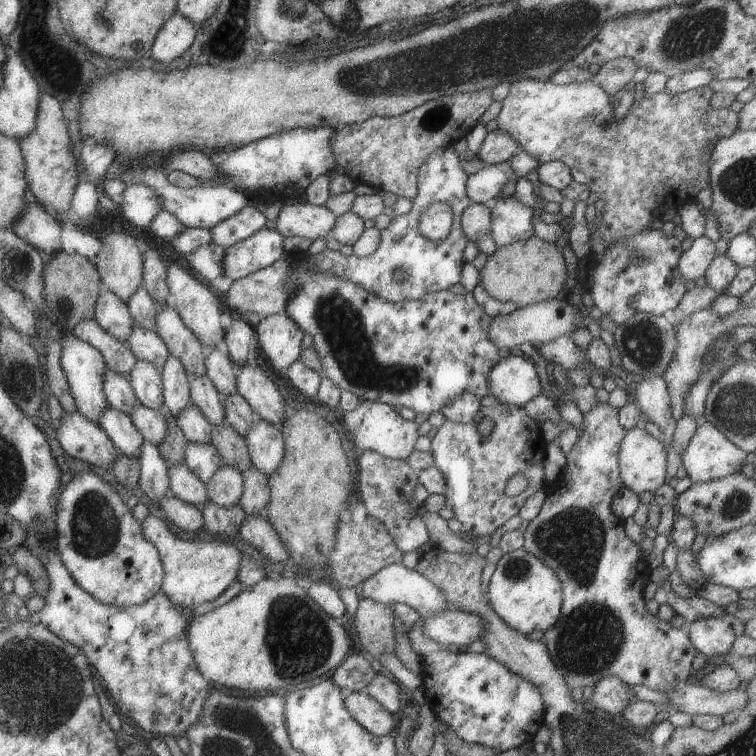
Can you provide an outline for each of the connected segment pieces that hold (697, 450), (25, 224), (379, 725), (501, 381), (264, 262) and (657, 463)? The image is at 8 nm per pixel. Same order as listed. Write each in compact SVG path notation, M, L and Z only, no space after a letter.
M704 421L697 425L693 436L689 438L685 450L682 452L682 465L686 470L691 482L707 482L725 478L729 474L740 472L744 464L751 461L750 454L737 448L732 442L729 442L715 426Z
M33 198L25 212L13 222L12 231L31 248L49 254L49 258L61 251L58 220L53 219Z
M364 691L345 692L343 704L351 718L376 737L388 735L398 726L394 715Z
M508 354L487 376L489 395L503 405L522 406L540 393L539 378L529 358Z
M265 227L224 249L221 270L223 276L233 281L261 270L285 256L283 237L275 229L267 230Z
M635 427L624 432L617 458L622 486L627 487L636 495L641 492L653 494L655 490L665 483L666 448L661 444L660 439L655 439L645 429Z

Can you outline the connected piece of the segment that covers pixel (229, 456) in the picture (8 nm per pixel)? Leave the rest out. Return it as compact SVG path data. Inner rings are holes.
M227 424L212 426L211 444L215 447L223 465L231 466L240 473L252 467L245 439L231 426Z

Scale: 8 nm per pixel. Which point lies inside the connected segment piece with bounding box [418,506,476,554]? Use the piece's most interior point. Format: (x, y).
(440, 535)

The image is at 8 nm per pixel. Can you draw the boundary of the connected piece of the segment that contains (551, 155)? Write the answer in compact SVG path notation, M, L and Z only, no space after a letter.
M525 78L525 80L519 80L519 82L509 84L508 93L500 102L500 111L494 120L497 123L497 129L501 130L501 132L505 132L505 134L509 134L518 144L519 148L527 152L527 154L530 154L531 158L535 158L539 164L551 162L553 160L563 162L563 164L569 168L573 181L585 185L590 192L593 192L599 199L603 200L603 209L600 211L601 220L599 220L596 228L599 230L603 245L605 248L608 248L613 242L625 240L625 238L637 234L639 230L645 230L645 228L649 229L649 224L651 224L655 218L660 218L661 215L669 209L677 211L677 208L683 206L689 199L695 200L696 194L702 188L709 185L707 162L710 162L710 153L707 152L705 146L707 146L707 144L715 144L717 138L721 139L722 137L727 137L737 130L737 113L728 108L711 108L711 106L709 106L711 94L711 90L707 87L695 88L675 94L667 92L665 88L661 92L655 94L645 94L645 96L642 96L637 102L632 102L627 110L627 114L620 120L617 120L617 118L613 116L615 98L610 97L598 84L594 84L592 80L585 80L581 83L575 82L566 85L556 85L549 80L543 81Z

